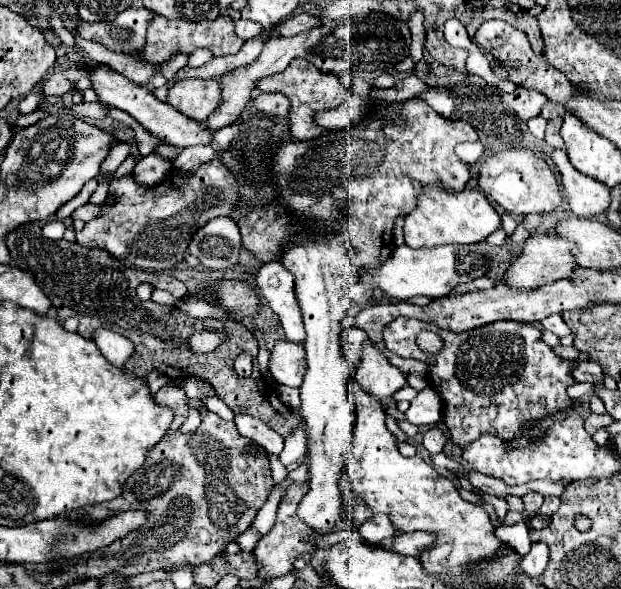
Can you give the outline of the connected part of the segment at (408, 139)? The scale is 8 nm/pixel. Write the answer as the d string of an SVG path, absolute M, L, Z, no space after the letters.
M420 100L404 102L402 116L404 124L394 124L384 122L380 114L372 110L372 114L368 113L364 122L358 122L348 130L330 132L310 142L282 142L276 146L276 154L272 156L272 174L276 174L280 202L288 204L295 216L318 228L314 238L304 238L302 242L288 248L288 256L284 256L282 260L284 268L294 276L296 296L306 326L304 350L308 366L304 384L300 386L300 416L306 432L306 454L310 456L310 488L298 504L298 518L316 532L332 532L332 528L344 520L340 478L354 440L354 406L348 396L348 378L352 368L346 360L340 360L340 320L350 308L362 306L372 298L372 288L360 282L360 272L378 268L388 256L392 256L394 220L402 214L412 212L418 194L426 184L442 182L446 184L446 188L458 192L470 180L468 164L460 162L454 154L456 144L478 140L476 130L468 122L446 120Z

